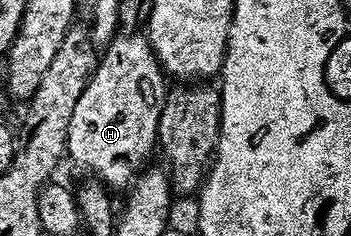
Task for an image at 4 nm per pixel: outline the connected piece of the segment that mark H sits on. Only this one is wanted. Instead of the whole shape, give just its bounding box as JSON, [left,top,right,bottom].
[68,31,167,190]

